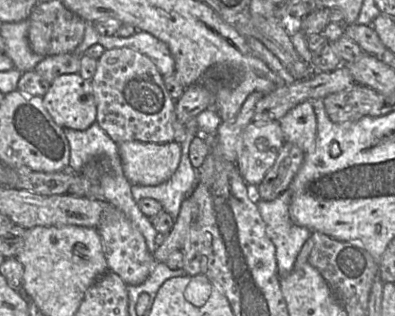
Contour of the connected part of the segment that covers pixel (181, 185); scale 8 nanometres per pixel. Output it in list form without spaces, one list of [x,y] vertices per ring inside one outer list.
[[[195,123],[186,126],[185,138],[180,142],[181,159],[174,174],[165,182],[155,186],[131,186],[132,196],[137,202],[143,198],[159,201],[162,208],[173,219],[177,219],[182,202],[198,183],[198,170],[189,159],[191,141],[200,133]]]

